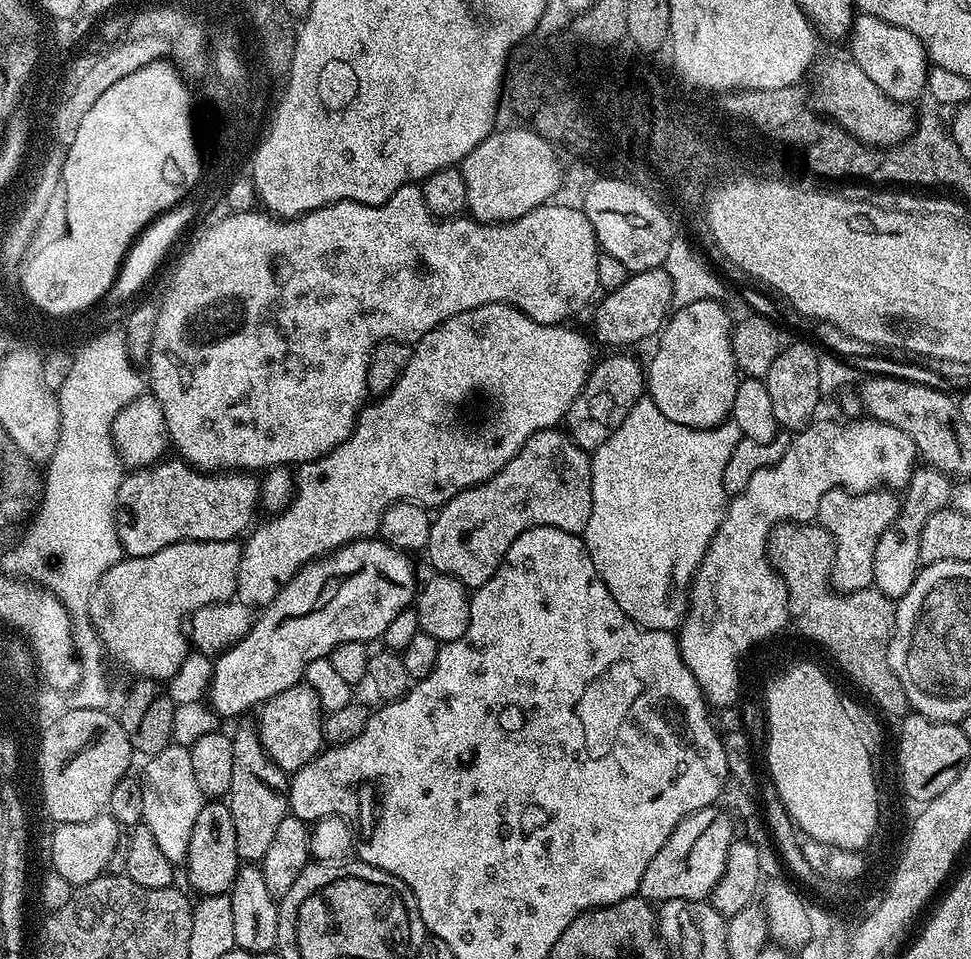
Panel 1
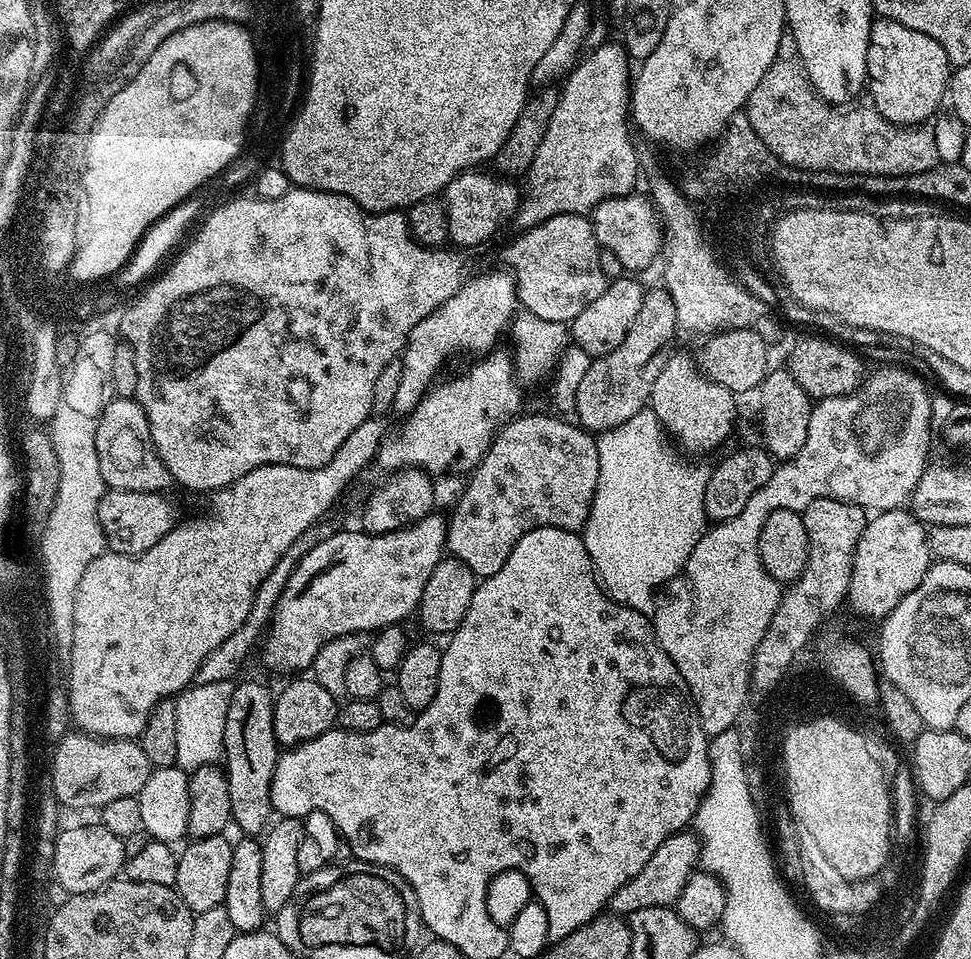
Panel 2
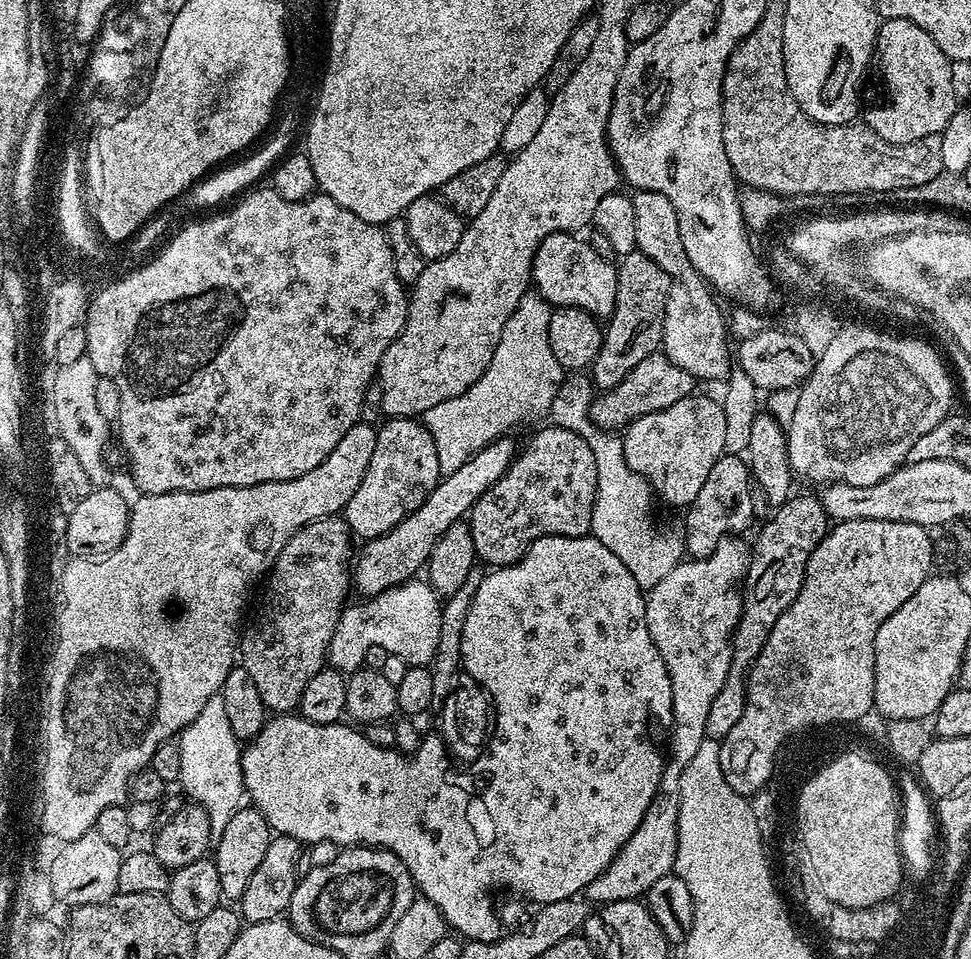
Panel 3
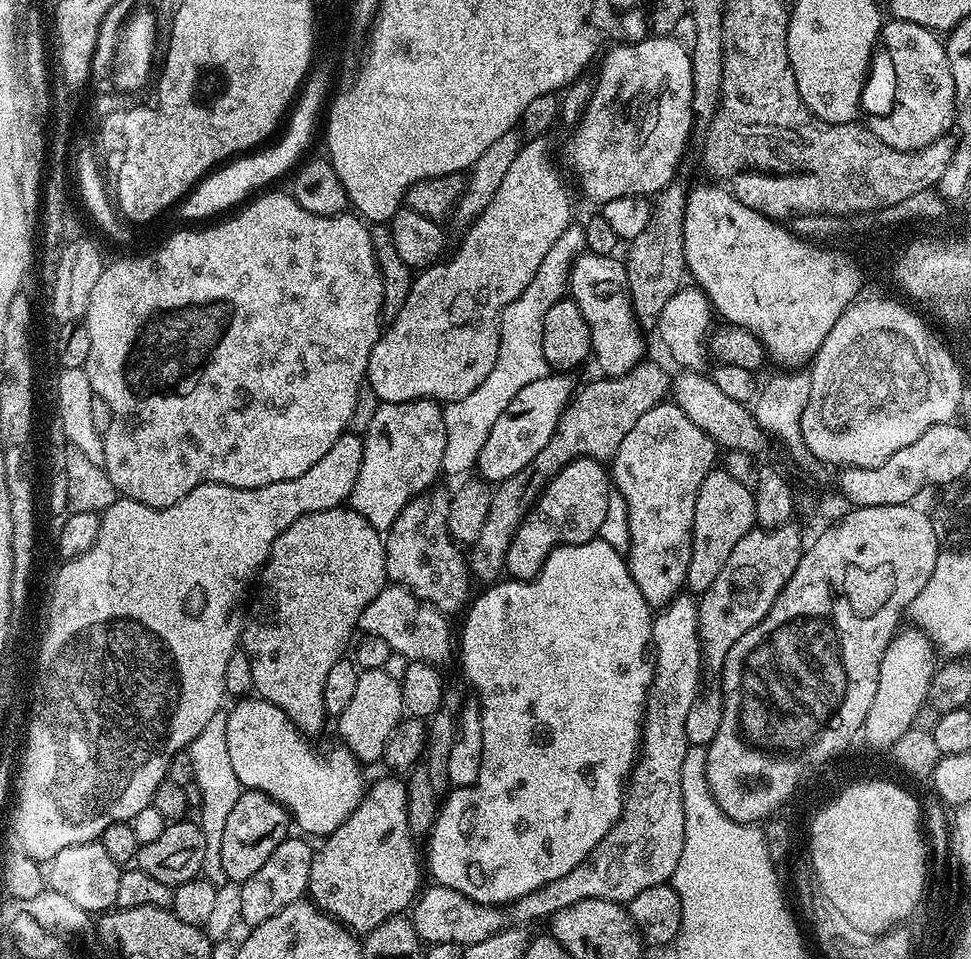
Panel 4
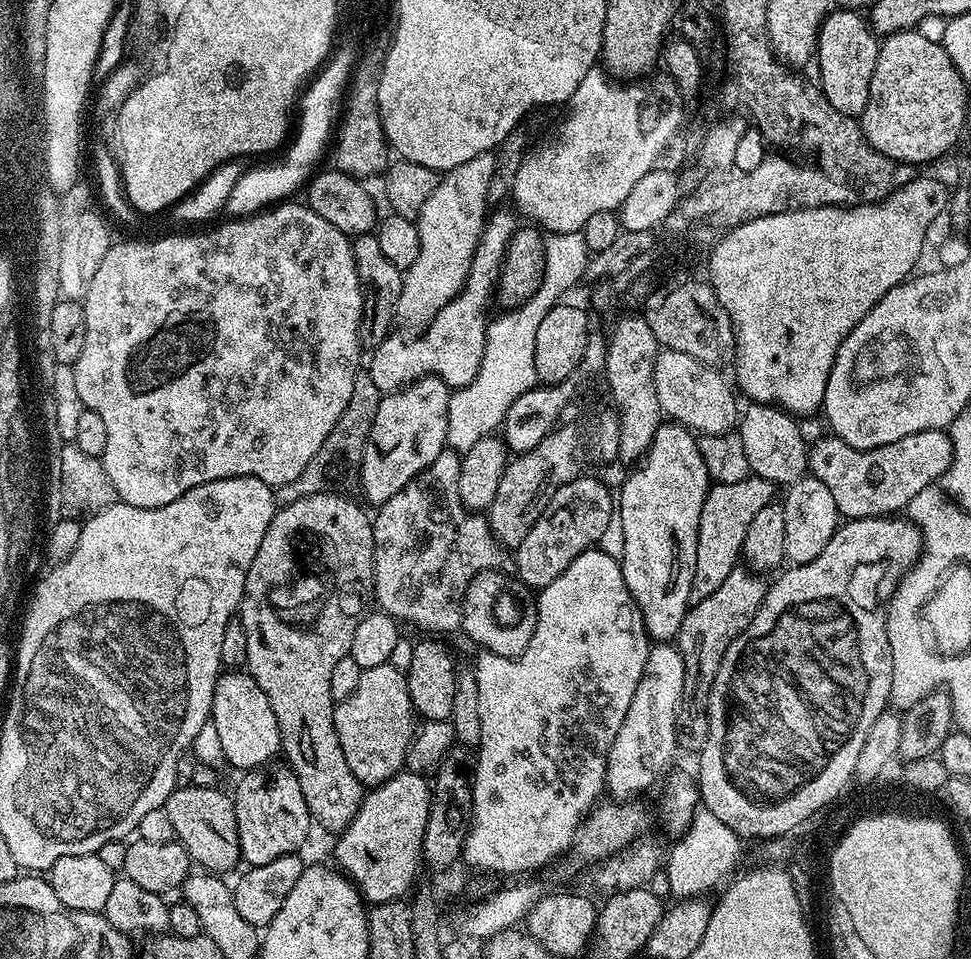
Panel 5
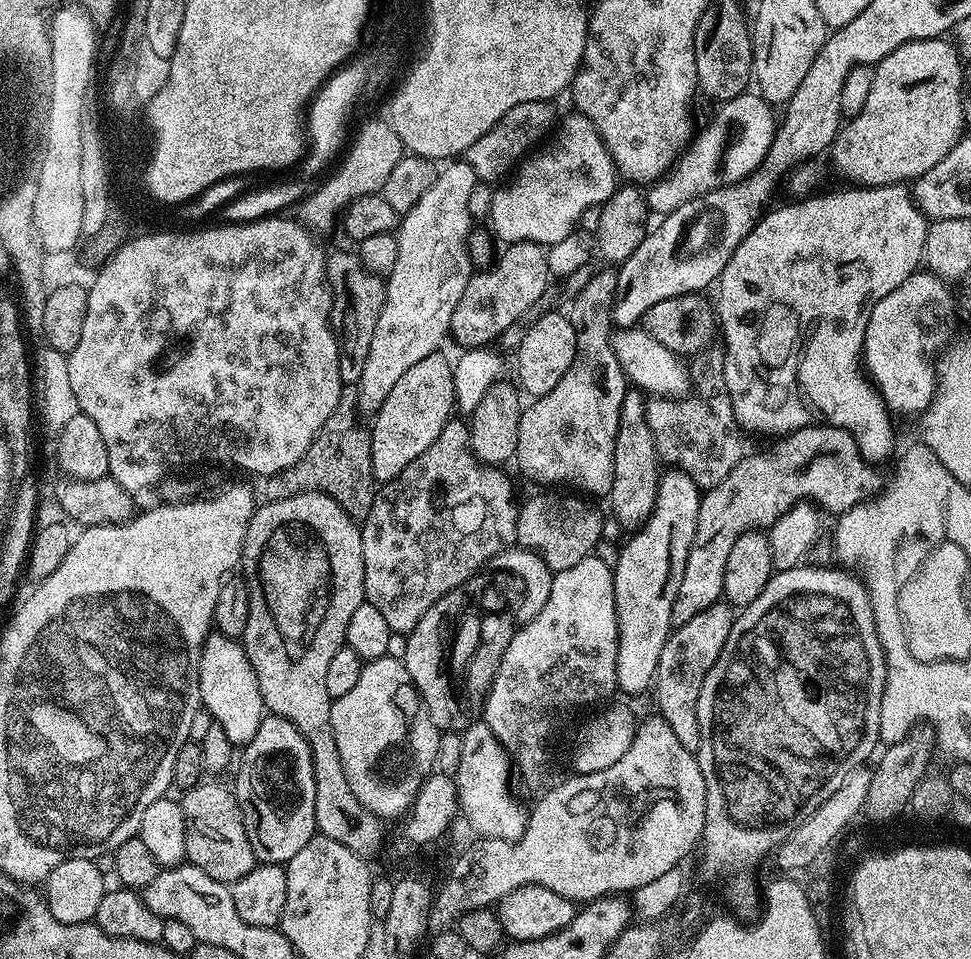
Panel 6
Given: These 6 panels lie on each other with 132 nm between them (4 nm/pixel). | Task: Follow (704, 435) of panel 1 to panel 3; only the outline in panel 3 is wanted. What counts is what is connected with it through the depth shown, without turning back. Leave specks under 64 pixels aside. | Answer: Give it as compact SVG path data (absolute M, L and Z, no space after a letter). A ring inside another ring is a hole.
M568 374L560 383L554 402L548 407L547 415L557 428L578 432L594 450L594 466L598 466L598 490L592 515L591 535L602 542L634 574L641 589L650 590L674 570L685 559L684 537L679 531L663 532L652 521L654 489L645 477L631 468L624 457L623 439L615 431L597 428L588 414L594 399L594 384L587 375Z

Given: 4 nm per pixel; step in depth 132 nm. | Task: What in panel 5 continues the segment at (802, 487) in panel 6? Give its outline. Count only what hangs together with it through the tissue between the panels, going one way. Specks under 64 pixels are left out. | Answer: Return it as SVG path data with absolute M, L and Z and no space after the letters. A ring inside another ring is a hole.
M944 430L910 434L881 448L855 448L837 436L824 434L808 451L808 470L826 484L841 517L865 520L871 516L891 517L927 487L946 474L952 461L952 443ZM749 474L742 482L713 483L709 487L700 515L698 562L694 566L690 601L710 598L710 594L714 594L714 590L718 590L722 582L726 582L726 574L730 574L738 567L738 561L744 550L746 530L750 530L750 522L754 522L758 510L773 503L772 490L774 490L772 482L753 474Z

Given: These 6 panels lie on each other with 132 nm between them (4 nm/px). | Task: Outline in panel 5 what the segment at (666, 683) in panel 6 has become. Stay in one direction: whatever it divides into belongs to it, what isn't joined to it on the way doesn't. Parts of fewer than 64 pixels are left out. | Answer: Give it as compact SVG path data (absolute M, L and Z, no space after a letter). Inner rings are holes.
M738 566L730 574L726 574L726 582L710 594L710 598L695 601L688 613L682 618L682 626L676 635L674 644L680 649L684 663L684 685L682 686L682 702L676 715L676 743L692 754L698 754L704 748L706 734L710 730L708 721L708 699L714 686L714 678L718 674L718 666L734 638L750 626L756 617L756 611L764 604L766 584L759 575L753 574L747 567Z

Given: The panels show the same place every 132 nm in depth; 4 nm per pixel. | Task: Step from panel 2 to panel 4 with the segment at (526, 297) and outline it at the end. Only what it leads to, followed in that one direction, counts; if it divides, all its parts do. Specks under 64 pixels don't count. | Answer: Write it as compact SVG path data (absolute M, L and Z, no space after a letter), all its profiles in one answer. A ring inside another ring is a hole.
M593 252L582 254L572 264L572 273L568 276L570 299L582 310L582 318L590 326L590 338L592 339L592 356L600 363L600 368L605 377L622 376L634 370L645 359L644 336L642 325L637 320L632 309L632 295L628 285L628 269L623 259L616 256L599 256Z

